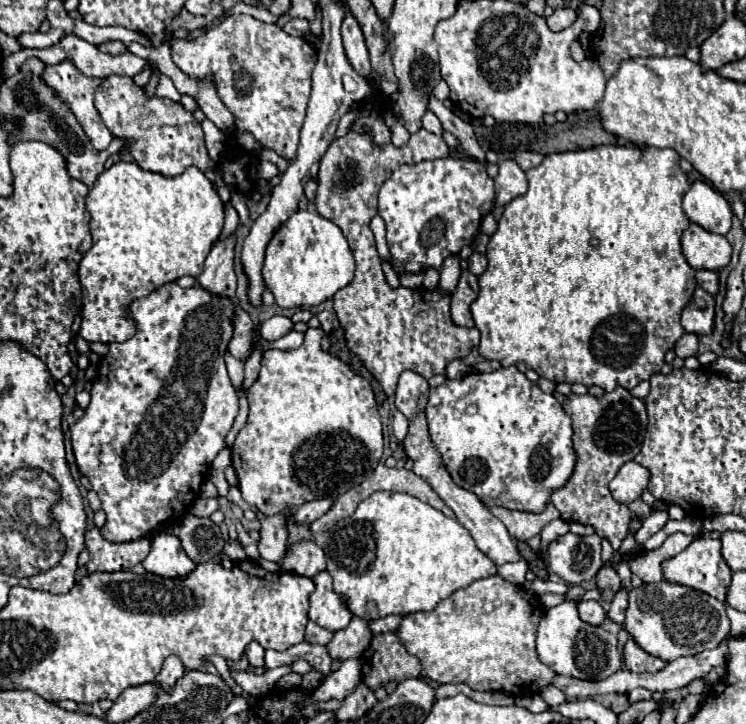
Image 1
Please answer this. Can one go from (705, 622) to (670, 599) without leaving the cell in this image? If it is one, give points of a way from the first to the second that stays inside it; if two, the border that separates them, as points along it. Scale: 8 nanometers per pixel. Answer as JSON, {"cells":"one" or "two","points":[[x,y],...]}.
{"cells":"one","points":[[704,618]]}

